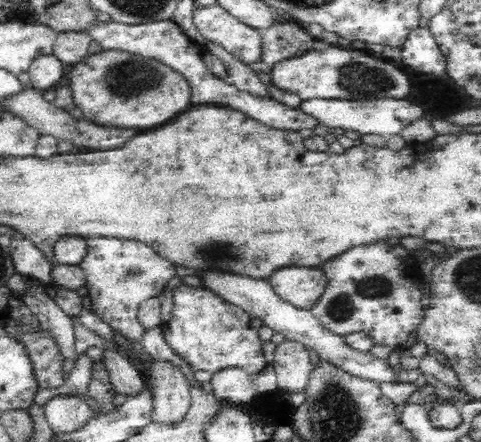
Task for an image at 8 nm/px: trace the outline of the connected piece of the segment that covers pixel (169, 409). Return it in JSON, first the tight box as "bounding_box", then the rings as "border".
{"bounding_box":[115,333,192,425],"border":[[[115,333],[115,342],[118,343],[123,349],[128,352],[128,359],[137,364],[137,368],[143,374],[145,382],[149,384],[149,387],[155,391],[153,394],[154,404],[152,412],[152,421],[161,425],[176,425],[181,422],[185,415],[191,410],[192,398],[190,396],[190,382],[187,376],[182,374],[182,371],[167,362],[161,362],[159,360],[152,359],[152,363],[142,357],[143,354],[147,354],[145,347],[142,351],[135,349],[134,343],[120,333]]]}

